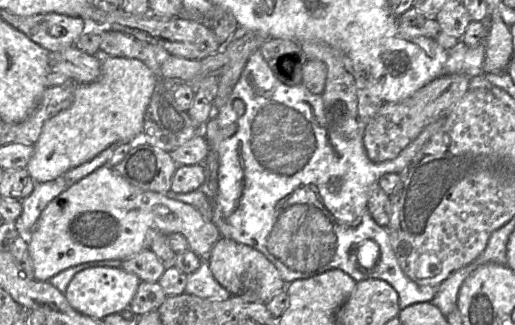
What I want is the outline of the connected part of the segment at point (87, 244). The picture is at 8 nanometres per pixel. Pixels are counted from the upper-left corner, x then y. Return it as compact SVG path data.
M102 166L67 187L41 212L34 229L28 235L34 278L38 281L48 281L59 272L81 263L128 259L147 248L146 234L149 229L159 230L166 236L171 233L182 234L188 241L189 250L202 259L209 257L211 249L221 238L216 225L206 221L192 205L172 199L167 194L137 188L124 180L110 166Z

